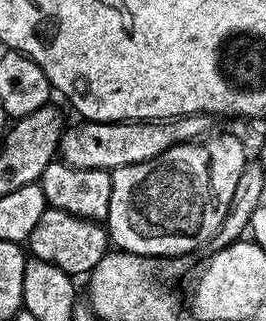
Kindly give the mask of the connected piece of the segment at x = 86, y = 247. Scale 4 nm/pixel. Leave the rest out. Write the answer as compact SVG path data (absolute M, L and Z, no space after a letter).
M46 206L43 217L39 217L35 229L31 229L27 240L27 251L32 258L51 261L51 265L59 265L63 273L74 277L88 276L110 250L111 240L108 230L100 222L81 219L78 215L50 206Z

